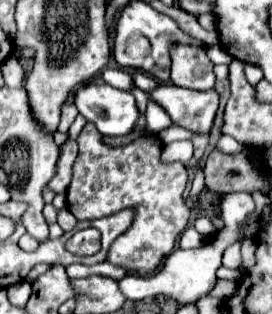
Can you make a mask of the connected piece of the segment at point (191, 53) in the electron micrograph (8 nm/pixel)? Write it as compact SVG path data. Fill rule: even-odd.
M176 44L170 50L172 60L172 84L194 88L194 90L210 90L214 88L212 60L208 54L196 46Z

